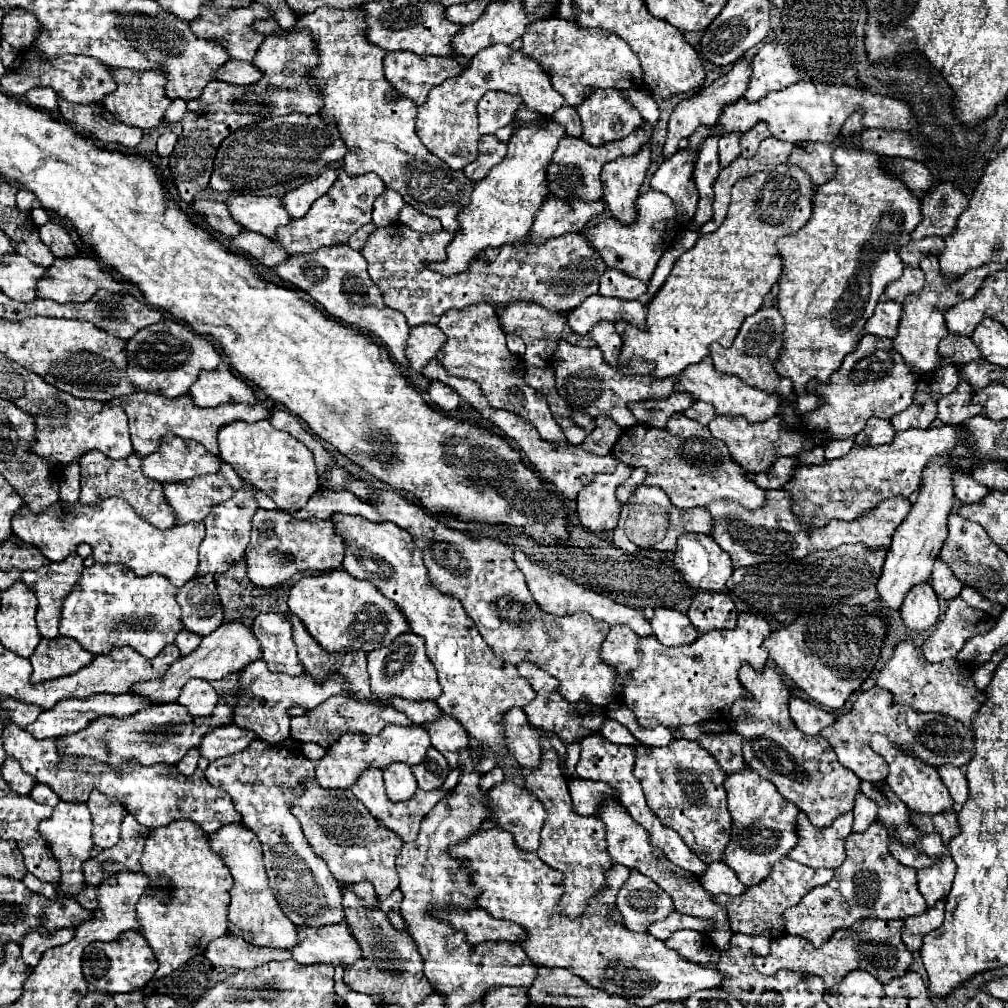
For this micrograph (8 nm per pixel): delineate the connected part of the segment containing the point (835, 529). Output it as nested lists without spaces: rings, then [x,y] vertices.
[[[767,490],[765,506],[761,510],[745,510],[737,502],[711,502],[705,506],[713,518],[711,538],[731,556],[733,566],[753,566],[761,562],[783,562],[789,558],[803,558],[817,550],[835,550],[841,544],[861,542],[869,548],[889,548],[893,532],[901,520],[909,514],[911,502],[907,498],[889,498],[881,502],[873,512],[863,514],[857,522],[829,522],[819,530],[809,530],[799,524],[799,518],[791,512],[793,498],[785,490]]]

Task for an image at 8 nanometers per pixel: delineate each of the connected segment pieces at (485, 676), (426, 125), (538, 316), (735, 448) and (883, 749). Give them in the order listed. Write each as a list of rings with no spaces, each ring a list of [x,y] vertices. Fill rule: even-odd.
[[[337,514],[337,516],[333,516],[333,522],[335,522],[337,534],[341,534],[345,538],[347,552],[345,552],[343,568],[357,580],[369,580],[385,598],[393,600],[401,608],[401,612],[405,614],[411,630],[417,636],[425,638],[427,656],[433,662],[433,666],[437,668],[439,684],[443,688],[443,694],[435,700],[437,706],[441,708],[441,712],[453,714],[463,724],[463,728],[469,732],[471,738],[475,738],[477,742],[489,746],[491,752],[495,752],[497,756],[503,756],[507,752],[507,748],[505,748],[505,734],[503,734],[501,718],[509,708],[513,708],[513,706],[523,708],[535,698],[535,692],[529,686],[529,682],[519,676],[519,672],[517,672],[517,668],[513,664],[501,662],[501,660],[497,660],[493,656],[493,652],[489,650],[489,646],[485,644],[481,634],[477,632],[473,620],[465,614],[461,602],[457,598],[453,598],[453,596],[441,594],[435,588],[435,584],[431,582],[431,578],[427,574],[427,568],[423,564],[423,554],[413,544],[413,536],[409,532],[401,530],[393,522],[373,524],[373,522],[369,522],[369,520],[361,518],[361,516]]]
[[[497,44],[481,50],[473,56],[471,68],[463,72],[457,78],[447,78],[439,86],[435,86],[429,92],[427,104],[419,106],[417,114],[417,136],[421,142],[431,150],[435,156],[439,156],[451,170],[463,170],[467,164],[471,164],[479,150],[479,122],[477,122],[477,102],[481,96],[489,90],[503,90],[509,94],[523,96],[523,104],[543,116],[551,116],[555,110],[559,110],[565,100],[557,90],[551,86],[549,76],[543,74],[541,66],[533,62],[529,56],[523,54],[523,50],[513,50],[507,44]]]
[[[515,302],[515,304],[507,304],[501,314],[497,314],[501,326],[505,332],[513,332],[513,334],[519,334],[527,346],[525,350],[525,362],[531,364],[531,366],[537,366],[537,368],[543,368],[547,366],[547,360],[553,356],[553,350],[557,350],[557,342],[559,340],[567,340],[571,344],[577,344],[577,346],[595,346],[593,338],[589,336],[579,336],[575,334],[569,324],[567,324],[567,316],[565,314],[557,314],[557,312],[551,312],[551,310],[545,310],[543,306],[537,306],[537,304],[527,304],[527,302]]]
[[[715,416],[713,422],[709,422],[709,430],[711,430],[713,438],[719,438],[721,442],[727,444],[731,458],[739,466],[743,466],[747,472],[767,470],[781,456],[797,456],[799,452],[811,450],[813,446],[817,446],[807,434],[781,428],[781,416],[773,416],[773,418],[769,418],[769,422],[757,422],[757,426],[745,422],[745,418]]]
[[[875,734],[871,738],[869,746],[873,748],[875,754],[879,754],[887,762],[889,776],[885,778],[885,782],[897,794],[897,798],[907,804],[907,808],[911,808],[919,814],[941,814],[941,812],[945,812],[947,808],[953,806],[953,800],[951,800],[945,784],[941,782],[941,778],[939,778],[939,774],[933,766],[929,766],[927,762],[923,762],[919,758],[913,758],[913,756],[905,754],[903,750],[899,750],[899,746],[895,742],[889,742],[881,734]]]

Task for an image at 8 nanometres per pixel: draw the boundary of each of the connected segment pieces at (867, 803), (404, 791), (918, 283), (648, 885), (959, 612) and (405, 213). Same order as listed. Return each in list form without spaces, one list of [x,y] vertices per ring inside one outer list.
[[[857,792],[853,812],[855,812],[855,822],[853,822],[855,832],[867,830],[869,824],[873,824],[877,820],[877,804],[873,804],[871,798],[863,796],[861,792]]]
[[[403,762],[391,764],[383,772],[383,778],[385,778],[387,796],[393,802],[405,802],[405,800],[413,798],[413,794],[417,790],[417,780],[415,780],[415,776],[407,764],[403,764]]]
[[[905,266],[903,268],[903,274],[899,280],[891,282],[887,288],[885,288],[885,298],[887,300],[897,300],[901,302],[905,296],[909,294],[915,294],[921,290],[925,278],[921,274],[919,268],[911,268],[911,266]]]
[[[631,870],[627,882],[619,888],[617,910],[627,930],[645,932],[649,924],[667,918],[675,908],[665,890],[639,870]]]
[[[953,598],[947,602],[943,620],[937,622],[935,630],[923,642],[921,652],[927,662],[941,662],[945,658],[955,658],[961,646],[973,638],[973,634],[983,634],[995,626],[997,618],[981,610],[973,610],[963,602],[963,598]]]
[[[407,204],[399,212],[399,222],[405,224],[405,226],[409,226],[411,230],[427,232],[427,234],[433,234],[433,232],[439,232],[441,230],[441,222],[437,222],[437,218],[429,218],[429,216],[413,210]]]

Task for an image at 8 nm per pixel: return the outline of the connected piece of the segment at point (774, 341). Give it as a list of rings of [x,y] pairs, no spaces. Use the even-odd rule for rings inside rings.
[[[761,308],[753,316],[745,318],[735,342],[731,348],[721,348],[719,344],[709,346],[711,348],[711,360],[717,372],[737,376],[747,386],[757,386],[759,390],[765,390],[769,394],[779,394],[789,398],[793,394],[793,384],[789,378],[779,378],[773,370],[773,362],[777,360],[777,352],[781,350],[781,330],[783,330],[783,318],[775,308]]]

